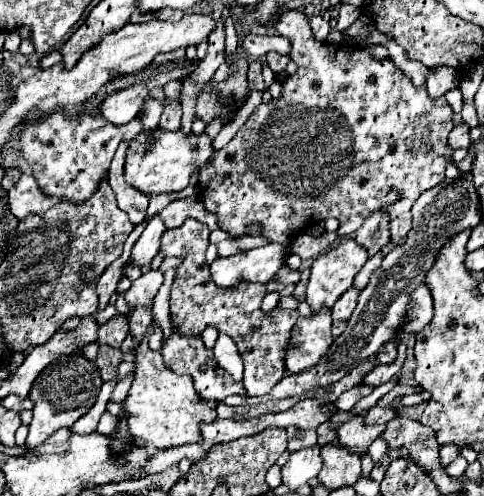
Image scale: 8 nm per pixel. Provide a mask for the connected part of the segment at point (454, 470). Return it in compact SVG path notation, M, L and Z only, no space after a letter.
M459 456L453 463L445 468L445 471L451 476L460 477L464 474L468 465L467 460L463 456Z

